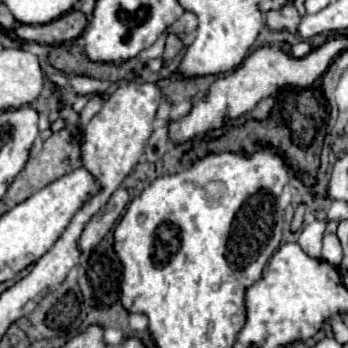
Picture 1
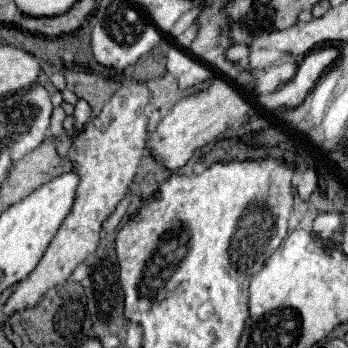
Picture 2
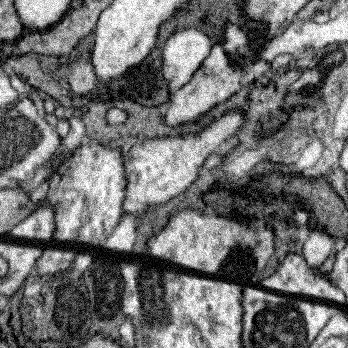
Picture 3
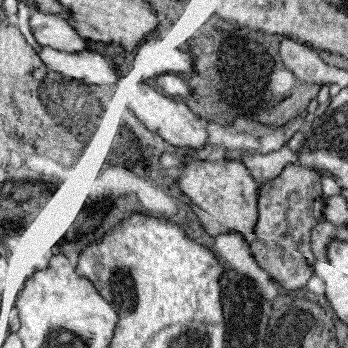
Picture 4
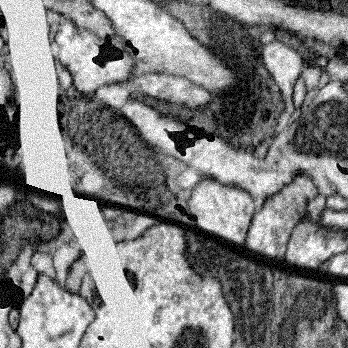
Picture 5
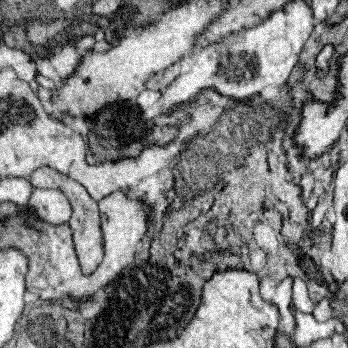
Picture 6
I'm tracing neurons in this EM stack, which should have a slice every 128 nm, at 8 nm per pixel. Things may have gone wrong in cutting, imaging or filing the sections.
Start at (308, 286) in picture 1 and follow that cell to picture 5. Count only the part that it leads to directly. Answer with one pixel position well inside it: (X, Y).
(52, 324)

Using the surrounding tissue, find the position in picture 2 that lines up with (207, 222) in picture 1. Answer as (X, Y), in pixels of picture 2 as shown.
(217, 208)

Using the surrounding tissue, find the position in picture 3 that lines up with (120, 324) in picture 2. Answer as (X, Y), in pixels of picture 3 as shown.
(120, 303)

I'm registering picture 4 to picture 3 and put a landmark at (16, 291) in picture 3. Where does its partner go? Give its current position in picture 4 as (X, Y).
(342, 313)

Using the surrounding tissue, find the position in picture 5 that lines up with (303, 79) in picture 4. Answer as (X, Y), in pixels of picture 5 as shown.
(289, 75)

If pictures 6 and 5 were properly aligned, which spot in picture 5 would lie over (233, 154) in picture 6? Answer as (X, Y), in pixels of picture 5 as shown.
(118, 164)

